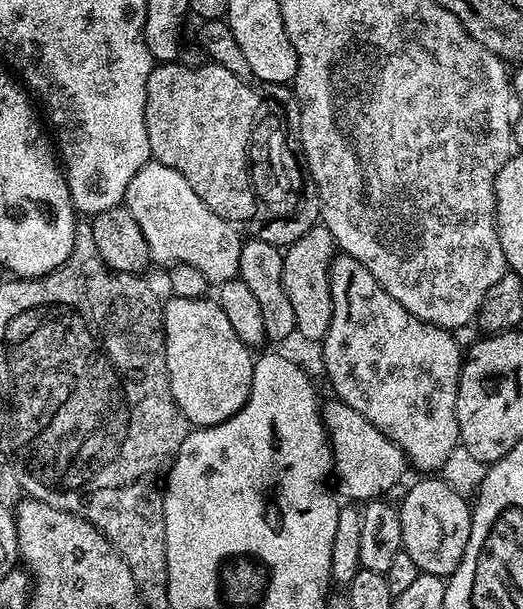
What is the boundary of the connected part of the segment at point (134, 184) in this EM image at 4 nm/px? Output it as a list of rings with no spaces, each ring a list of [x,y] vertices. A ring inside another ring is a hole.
[[[150,161],[130,177],[130,185],[124,194],[123,206],[134,213],[134,221],[138,221],[138,229],[142,229],[142,237],[146,237],[146,245],[152,254],[152,263],[168,263],[175,265],[185,263],[194,265],[198,273],[208,278],[209,284],[219,285],[237,278],[238,253],[242,242],[237,228],[227,219],[218,217],[218,213],[210,213],[190,189],[190,181],[182,177],[176,169]]]

